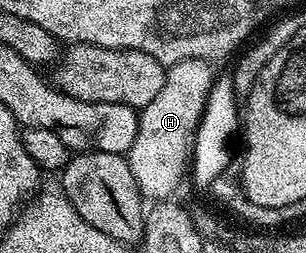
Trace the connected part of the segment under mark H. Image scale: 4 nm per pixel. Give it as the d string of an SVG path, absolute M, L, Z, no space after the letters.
M184 60L178 64L168 65L163 82L163 90L155 94L154 100L147 102L147 106L140 109L137 118L137 133L135 142L131 142L127 159L131 166L131 174L139 186L142 197L149 202L160 202L170 199L173 191L181 184L181 179L186 179L187 169L191 164L191 153L196 138L197 127L203 118L205 103L213 86L215 72L212 72L208 60Z

